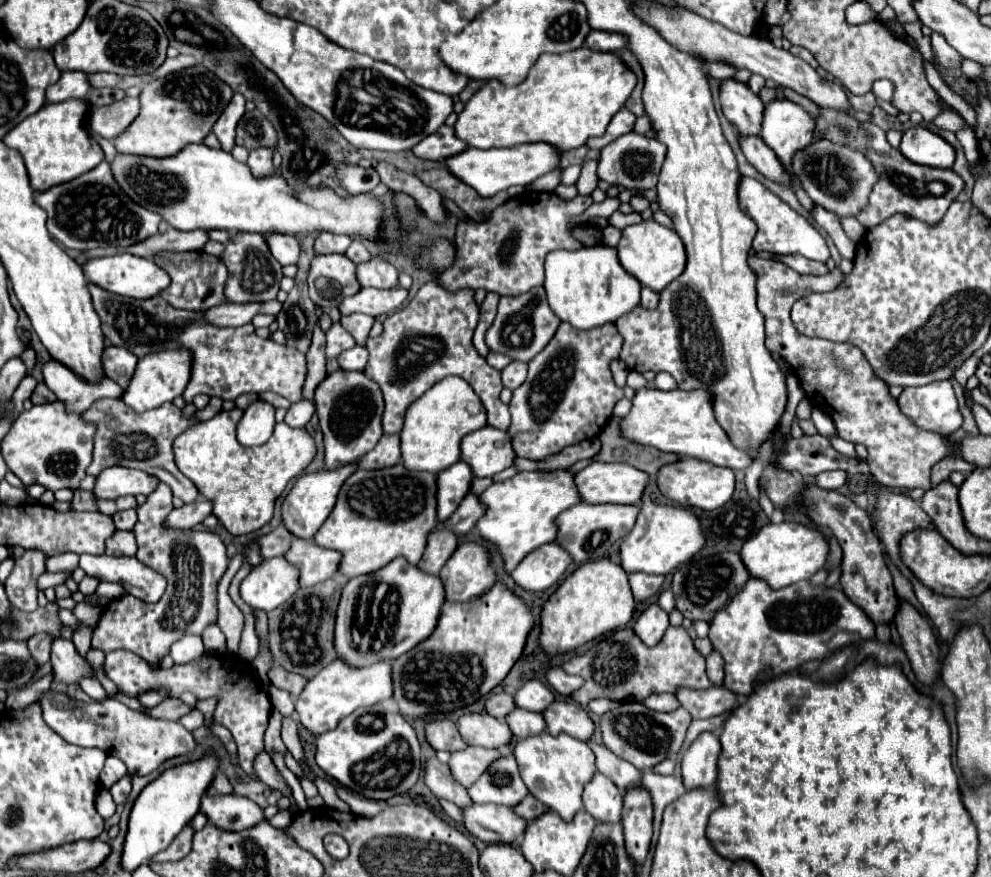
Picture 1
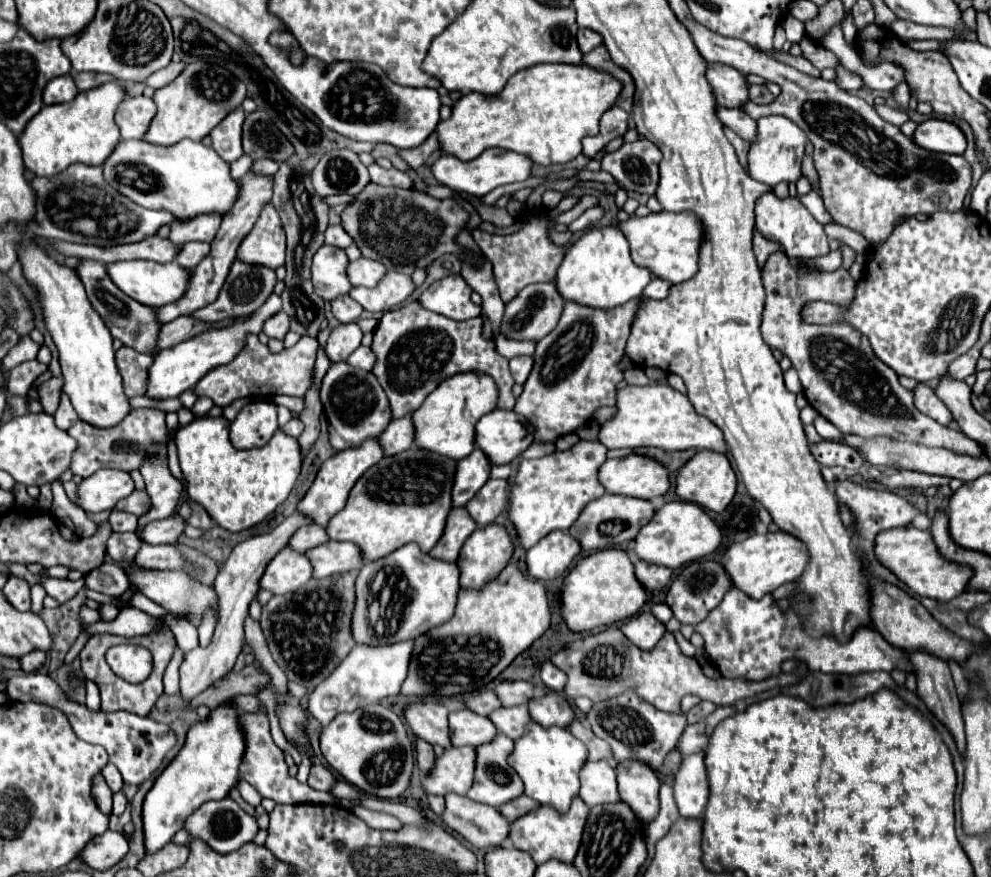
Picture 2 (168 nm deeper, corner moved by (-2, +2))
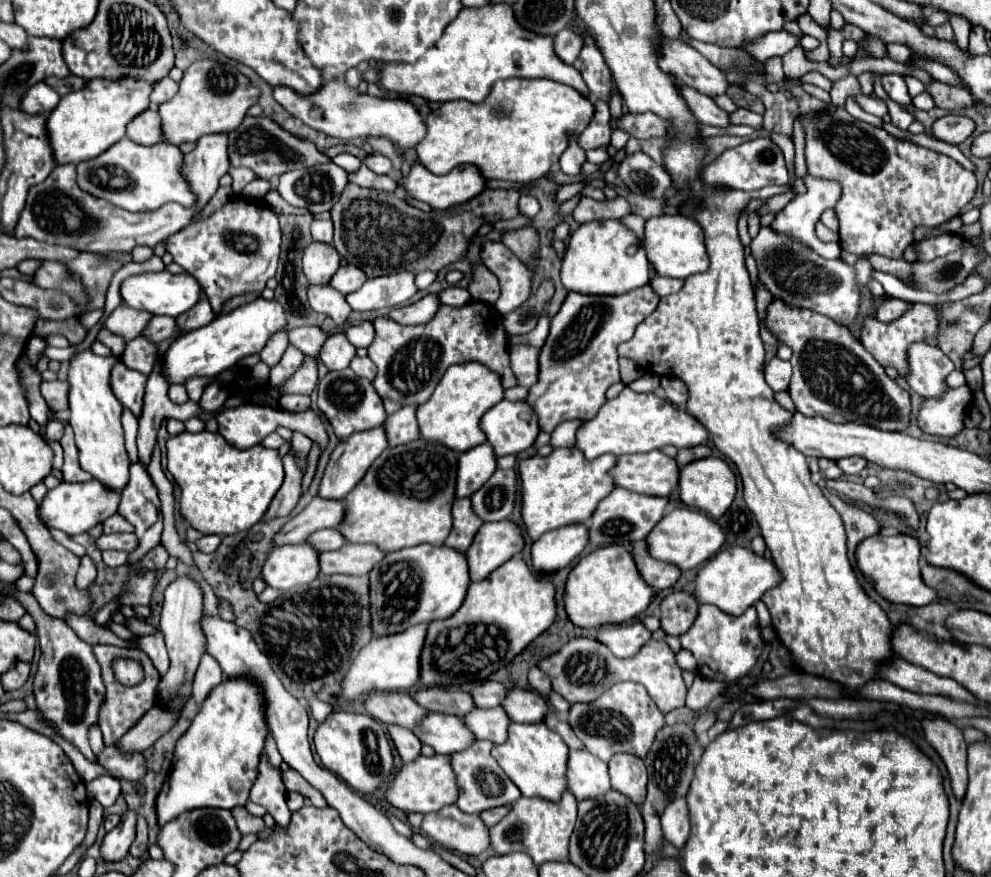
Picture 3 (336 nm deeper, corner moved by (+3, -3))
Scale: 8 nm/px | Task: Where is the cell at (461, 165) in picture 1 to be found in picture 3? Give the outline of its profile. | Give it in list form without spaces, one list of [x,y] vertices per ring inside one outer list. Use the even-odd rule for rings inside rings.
[[[474,165],[455,167],[447,175],[433,175],[425,167],[411,167],[409,175],[401,175],[397,181],[405,195],[431,205],[433,209],[445,211],[445,207],[463,205],[485,189],[485,179],[477,175]]]

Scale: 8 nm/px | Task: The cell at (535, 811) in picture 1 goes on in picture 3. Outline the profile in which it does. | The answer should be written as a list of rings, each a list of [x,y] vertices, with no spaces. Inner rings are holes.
[[[495,807],[495,809],[489,809],[489,811],[479,813],[479,817],[481,817],[481,821],[483,821],[487,827],[493,827],[493,825],[499,823],[507,813],[509,813],[509,807]]]

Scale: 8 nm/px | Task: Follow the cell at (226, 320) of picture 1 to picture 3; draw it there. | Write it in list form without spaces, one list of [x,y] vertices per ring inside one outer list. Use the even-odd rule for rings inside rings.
[[[131,339],[121,355],[125,367],[135,369],[139,373],[147,373],[153,367],[153,359],[157,353],[157,345],[149,343],[147,339]]]

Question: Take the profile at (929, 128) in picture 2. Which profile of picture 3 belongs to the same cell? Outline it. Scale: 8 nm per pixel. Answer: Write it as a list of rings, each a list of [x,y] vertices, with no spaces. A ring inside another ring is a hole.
[[[945,115],[935,121],[933,125],[933,135],[945,143],[959,145],[963,143],[975,129],[975,121],[963,115]]]

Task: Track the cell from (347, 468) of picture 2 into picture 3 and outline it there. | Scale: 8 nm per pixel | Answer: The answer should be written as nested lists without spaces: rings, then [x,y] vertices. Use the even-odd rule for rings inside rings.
[[[375,427],[369,431],[359,431],[351,437],[347,437],[345,441],[341,441],[335,451],[331,453],[331,459],[327,463],[325,475],[321,479],[319,485],[319,495],[331,497],[331,499],[345,499],[345,495],[361,481],[361,477],[367,473],[367,469],[371,467],[371,463],[389,447],[387,443],[387,435],[383,427]]]

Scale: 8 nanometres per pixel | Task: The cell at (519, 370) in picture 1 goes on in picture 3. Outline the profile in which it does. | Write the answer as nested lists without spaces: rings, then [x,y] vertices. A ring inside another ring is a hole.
[[[529,345],[511,347],[511,369],[519,379],[519,385],[531,387],[539,377],[539,349]]]

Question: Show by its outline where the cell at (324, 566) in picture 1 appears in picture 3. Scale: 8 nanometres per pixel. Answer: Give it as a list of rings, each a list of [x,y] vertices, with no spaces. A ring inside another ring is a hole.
[[[345,543],[345,547],[337,551],[327,551],[321,553],[321,573],[333,575],[333,573],[343,573],[343,575],[367,575],[381,559],[385,553],[369,543],[369,545],[353,545]]]

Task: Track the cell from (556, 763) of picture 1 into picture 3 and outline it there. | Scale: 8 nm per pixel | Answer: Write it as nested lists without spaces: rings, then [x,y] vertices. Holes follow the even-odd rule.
[[[511,723],[507,731],[507,741],[491,749],[495,761],[525,797],[541,797],[547,801],[561,799],[561,793],[567,789],[567,753],[569,749],[565,747],[563,739],[555,731],[545,727],[545,723]]]

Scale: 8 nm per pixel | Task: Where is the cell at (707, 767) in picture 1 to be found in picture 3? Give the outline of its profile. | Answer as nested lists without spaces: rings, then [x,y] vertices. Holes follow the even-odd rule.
[[[677,799],[677,803],[671,803],[665,809],[665,815],[661,815],[661,827],[665,839],[681,849],[685,845],[685,839],[689,837],[689,813],[685,807],[685,799]]]

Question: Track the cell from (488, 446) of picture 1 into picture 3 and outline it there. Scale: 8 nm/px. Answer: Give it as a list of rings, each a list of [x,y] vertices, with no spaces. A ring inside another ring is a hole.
[[[499,401],[483,415],[481,429],[497,457],[529,449],[539,435],[537,415],[527,401]]]

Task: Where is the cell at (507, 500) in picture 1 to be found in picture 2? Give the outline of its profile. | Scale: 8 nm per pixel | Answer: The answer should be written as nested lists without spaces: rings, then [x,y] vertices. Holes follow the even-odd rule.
[[[580,440],[570,450],[564,450],[564,452],[556,450],[538,460],[522,460],[514,482],[508,486],[508,496],[510,496],[508,498],[508,520],[514,524],[524,550],[532,548],[536,542],[540,542],[546,534],[550,534],[554,530],[568,530],[572,526],[572,522],[580,516],[582,508],[588,502],[596,500],[604,494],[596,474],[598,474],[598,466],[606,460],[606,452],[608,452],[606,446],[600,442]]]

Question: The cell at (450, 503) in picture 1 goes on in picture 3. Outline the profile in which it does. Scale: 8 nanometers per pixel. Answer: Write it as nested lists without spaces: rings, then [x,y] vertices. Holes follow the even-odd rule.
[[[489,443],[461,453],[457,471],[457,497],[471,497],[497,469],[497,457]]]

